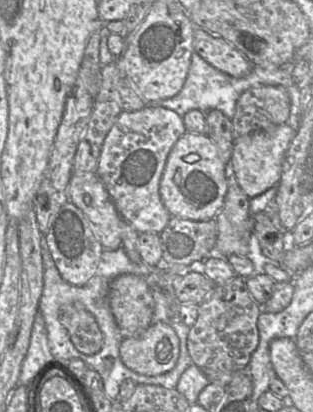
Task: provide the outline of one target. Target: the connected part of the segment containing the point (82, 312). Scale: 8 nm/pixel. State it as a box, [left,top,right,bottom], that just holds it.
[59,305,103,355]

